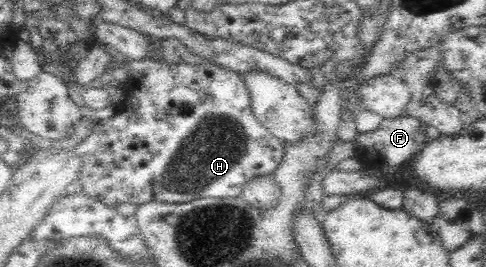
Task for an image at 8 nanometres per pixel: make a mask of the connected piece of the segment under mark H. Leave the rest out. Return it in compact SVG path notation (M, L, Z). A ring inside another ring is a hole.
M158 39L151 41L150 52L146 59L126 61L130 69L129 77L116 85L121 95L115 106L108 113L99 116L89 131L77 139L77 146L73 150L81 157L82 167L75 189L88 194L90 198L100 199L108 207L130 210L150 202L176 204L201 198L241 198L245 183L255 177L273 174L277 170L285 154L284 143L273 137L255 118L250 93L241 75L218 65L166 63L160 57Z

